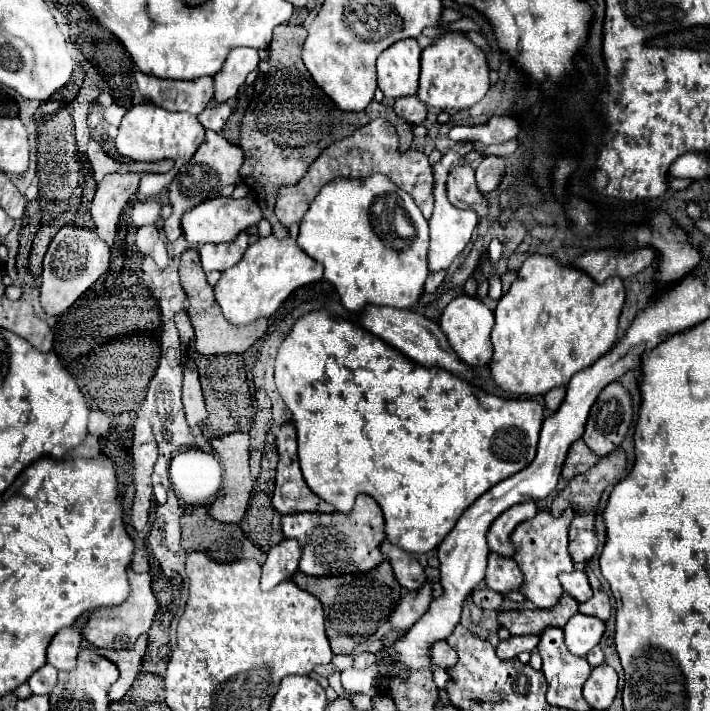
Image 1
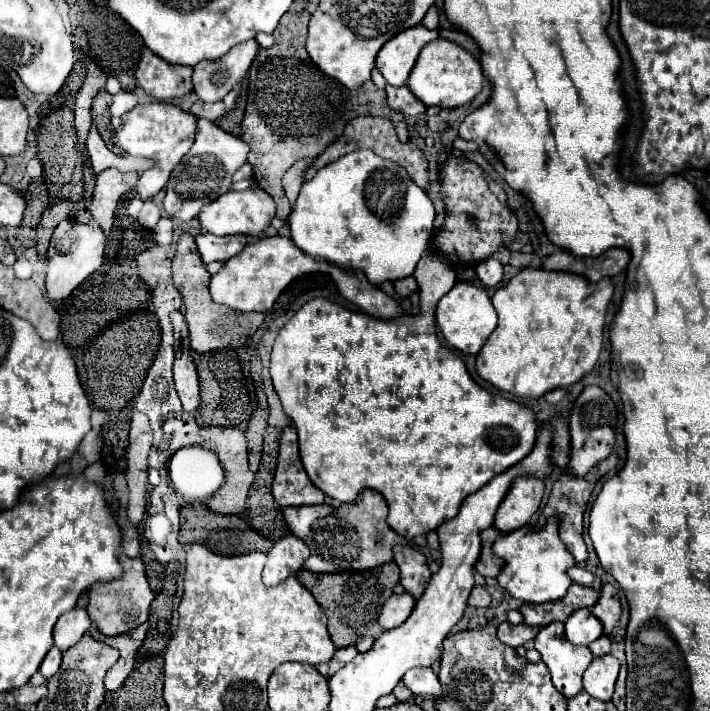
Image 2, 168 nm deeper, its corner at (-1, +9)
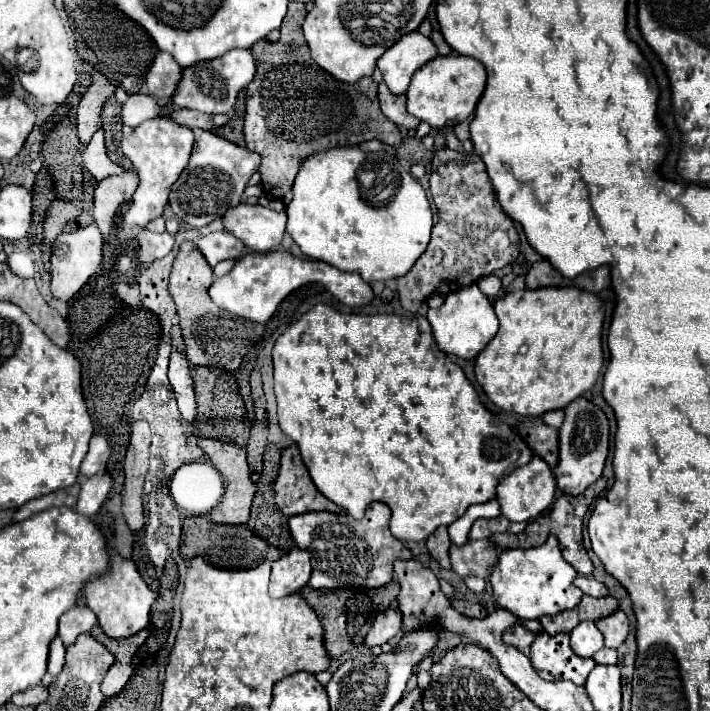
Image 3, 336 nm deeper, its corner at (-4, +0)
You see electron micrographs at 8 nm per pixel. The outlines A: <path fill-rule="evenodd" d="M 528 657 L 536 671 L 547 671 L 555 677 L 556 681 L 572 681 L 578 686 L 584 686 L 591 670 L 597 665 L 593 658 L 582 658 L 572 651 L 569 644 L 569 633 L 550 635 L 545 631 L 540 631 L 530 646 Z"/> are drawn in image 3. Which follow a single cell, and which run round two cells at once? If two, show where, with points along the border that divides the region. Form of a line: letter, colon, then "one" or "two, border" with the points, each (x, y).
A: one

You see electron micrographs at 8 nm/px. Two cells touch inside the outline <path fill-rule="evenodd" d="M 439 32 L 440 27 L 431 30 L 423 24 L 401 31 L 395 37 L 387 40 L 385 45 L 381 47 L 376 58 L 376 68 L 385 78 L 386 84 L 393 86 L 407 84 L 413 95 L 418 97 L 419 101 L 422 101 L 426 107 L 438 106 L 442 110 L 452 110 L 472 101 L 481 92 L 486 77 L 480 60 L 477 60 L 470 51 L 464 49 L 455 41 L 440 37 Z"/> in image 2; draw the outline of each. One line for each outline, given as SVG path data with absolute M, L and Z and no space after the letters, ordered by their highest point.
M420 24L395 35L381 47L376 58L376 68L385 78L386 84L406 85L421 49L440 36L440 27L427 29Z
M439 37L421 49L407 86L426 107L438 106L442 110L452 110L472 101L481 92L485 80L480 60L455 41Z

